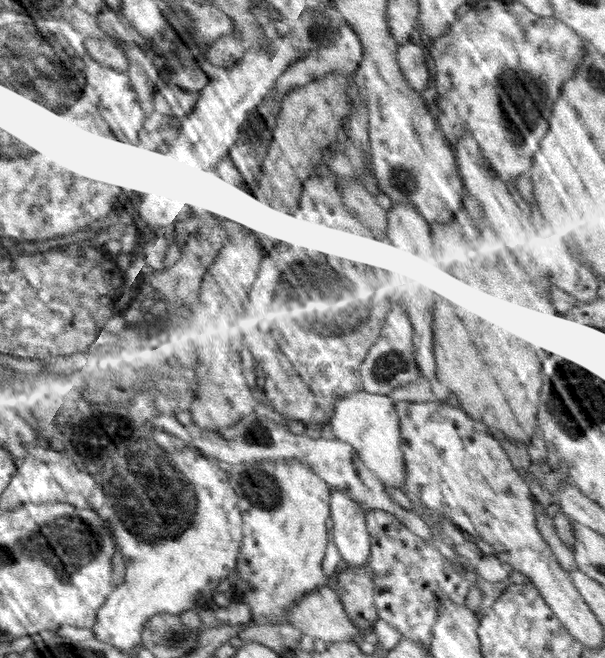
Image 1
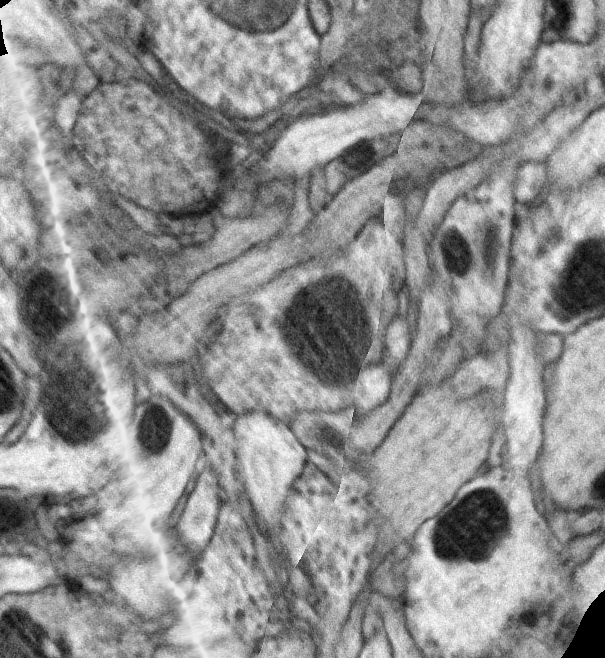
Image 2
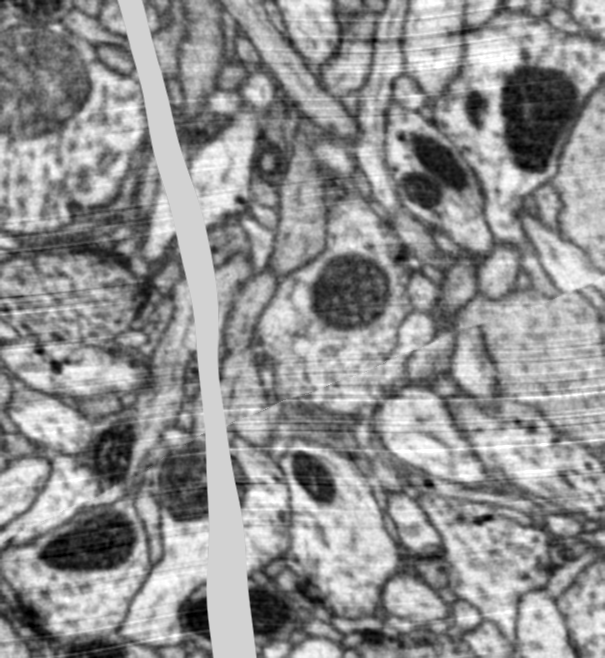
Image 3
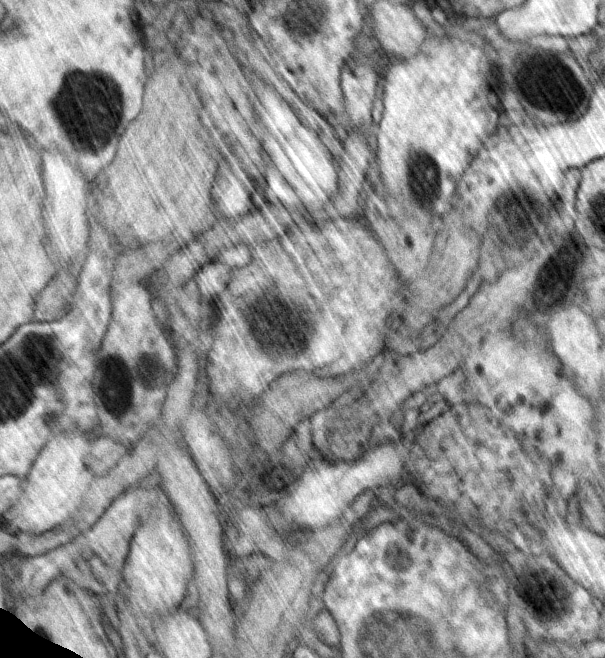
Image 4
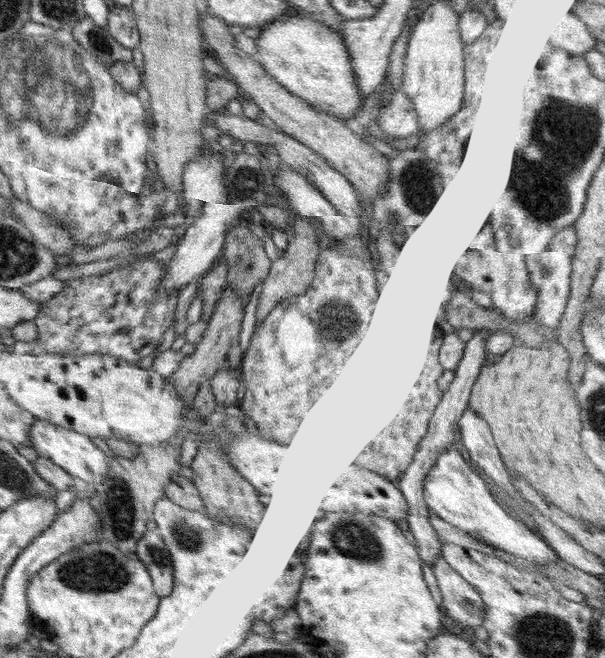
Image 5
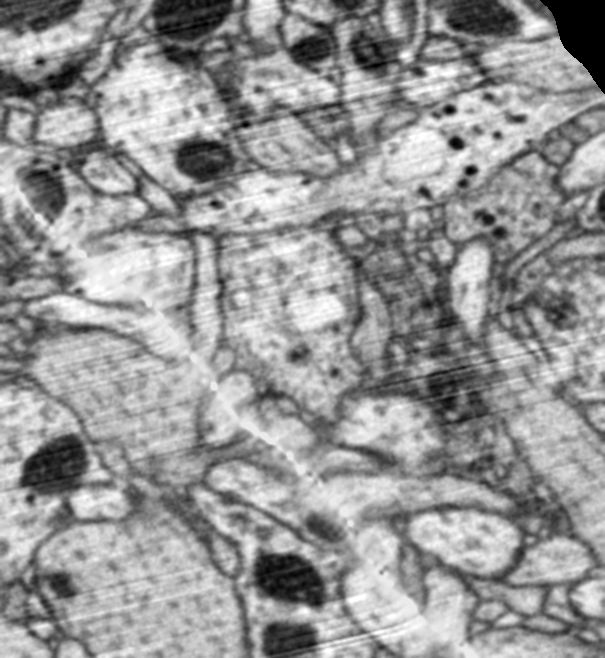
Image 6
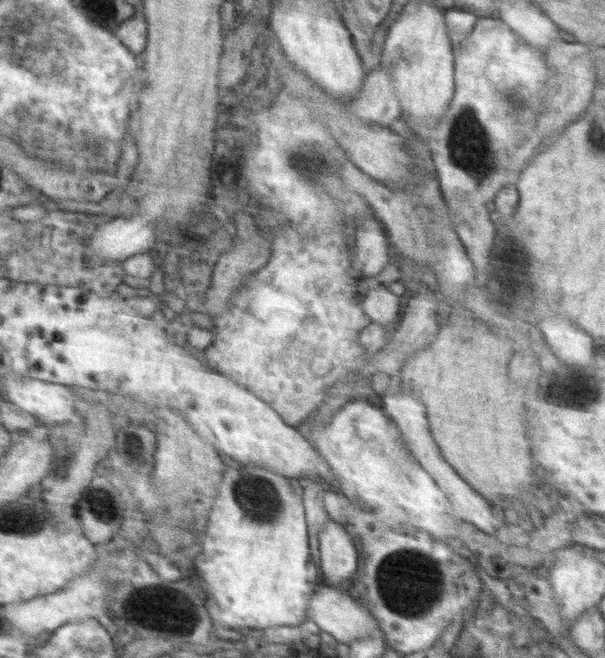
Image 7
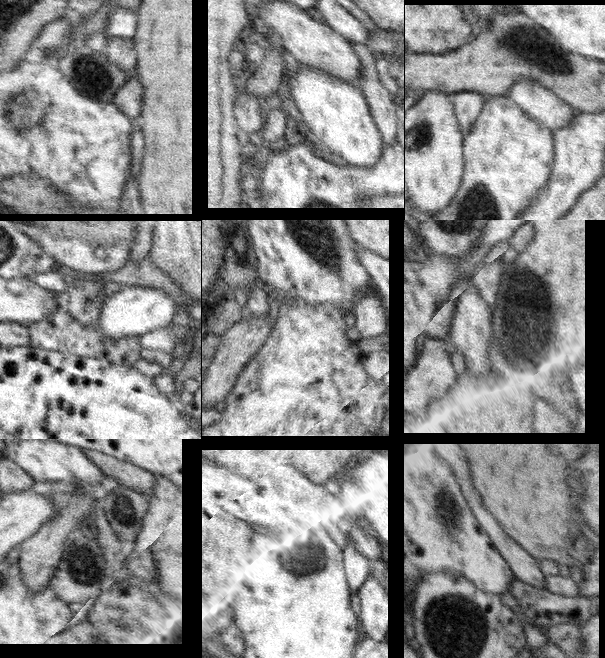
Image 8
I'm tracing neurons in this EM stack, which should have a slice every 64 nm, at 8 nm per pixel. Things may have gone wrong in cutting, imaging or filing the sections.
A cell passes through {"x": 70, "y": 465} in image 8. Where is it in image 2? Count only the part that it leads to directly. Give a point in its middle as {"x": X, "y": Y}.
{"x": 8, "y": 212}

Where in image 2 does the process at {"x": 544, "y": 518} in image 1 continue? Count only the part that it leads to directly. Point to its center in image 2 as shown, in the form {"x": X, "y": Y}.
{"x": 351, "y": 640}

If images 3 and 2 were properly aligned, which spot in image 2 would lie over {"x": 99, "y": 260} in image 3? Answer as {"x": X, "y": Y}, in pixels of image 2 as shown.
{"x": 206, "y": 154}

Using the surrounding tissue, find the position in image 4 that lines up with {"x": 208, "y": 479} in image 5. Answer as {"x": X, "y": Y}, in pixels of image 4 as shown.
{"x": 464, "y": 263}

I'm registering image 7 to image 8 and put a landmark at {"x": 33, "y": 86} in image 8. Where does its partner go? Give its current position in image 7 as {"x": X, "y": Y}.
{"x": 39, "y": 10}

